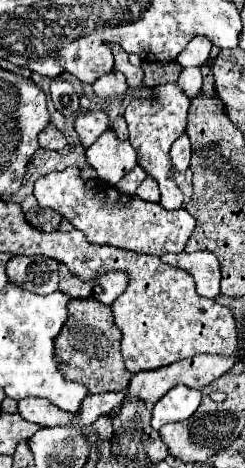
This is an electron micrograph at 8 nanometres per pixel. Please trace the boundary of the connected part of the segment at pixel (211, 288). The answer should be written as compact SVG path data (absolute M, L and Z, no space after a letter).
M195 251L195 253L165 253L161 257L163 263L185 269L195 277L197 293L209 299L215 299L219 295L219 261L209 251Z

